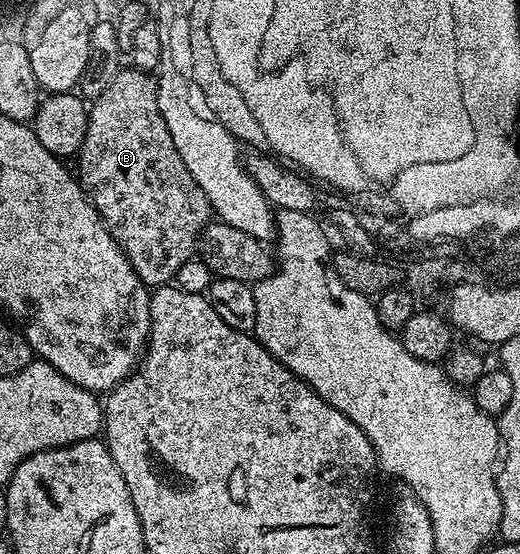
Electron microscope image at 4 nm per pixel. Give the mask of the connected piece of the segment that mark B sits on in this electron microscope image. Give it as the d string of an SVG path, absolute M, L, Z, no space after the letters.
M120 68L117 76L109 80L109 88L90 103L87 111L87 131L77 155L79 185L87 193L87 199L101 216L111 238L125 252L129 264L148 288L168 285L171 278L187 261L197 254L200 234L212 221L206 214L207 197L201 192L201 184L189 176L177 148L173 148L173 136L163 126L164 117L157 108L154 95L156 80L146 70Z

